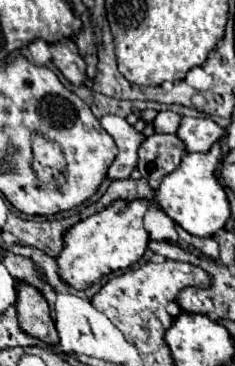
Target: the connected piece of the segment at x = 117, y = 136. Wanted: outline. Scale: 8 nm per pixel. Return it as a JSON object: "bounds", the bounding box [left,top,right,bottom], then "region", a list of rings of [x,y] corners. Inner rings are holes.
{"bounds":[100,115,144,179],"region":[[[104,115],[100,119],[100,123],[118,147],[118,157],[110,165],[108,177],[110,179],[128,179],[132,169],[136,167],[136,161],[138,161],[136,151],[138,151],[140,143],[144,141],[144,135],[138,133],[126,119],[116,117],[116,115]]]}

